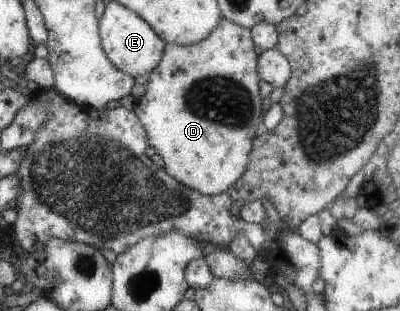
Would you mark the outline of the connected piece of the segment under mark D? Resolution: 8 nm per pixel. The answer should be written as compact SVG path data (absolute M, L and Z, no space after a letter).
M221 16L215 24L215 27L210 31L210 34L194 44L175 45L165 43L161 59L158 61L158 66L152 72L149 72L148 81L145 83L146 89L144 94L134 100L132 111L144 127L147 144L152 146L154 152L163 158L163 168L166 174L169 174L179 183L194 189L200 194L210 196L226 191L232 183L235 183L242 176L248 164L251 142L263 119L263 113L261 113L260 108L261 99L258 93L258 81L260 78L257 73L257 55L258 52L256 52L256 48L253 45L249 29L239 27L237 24Z

